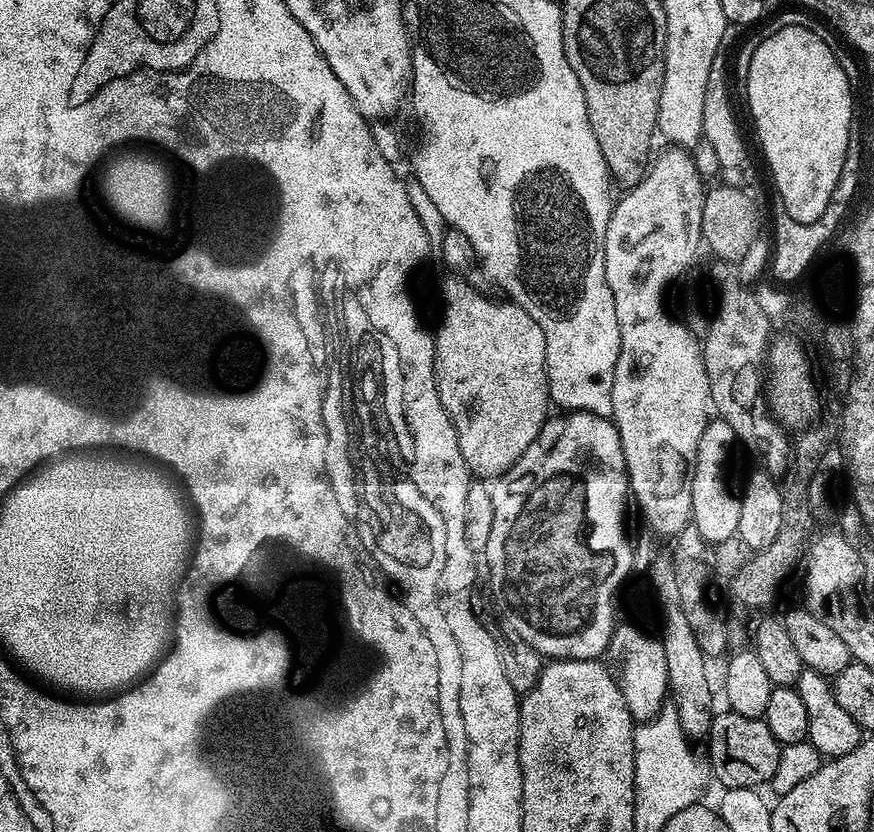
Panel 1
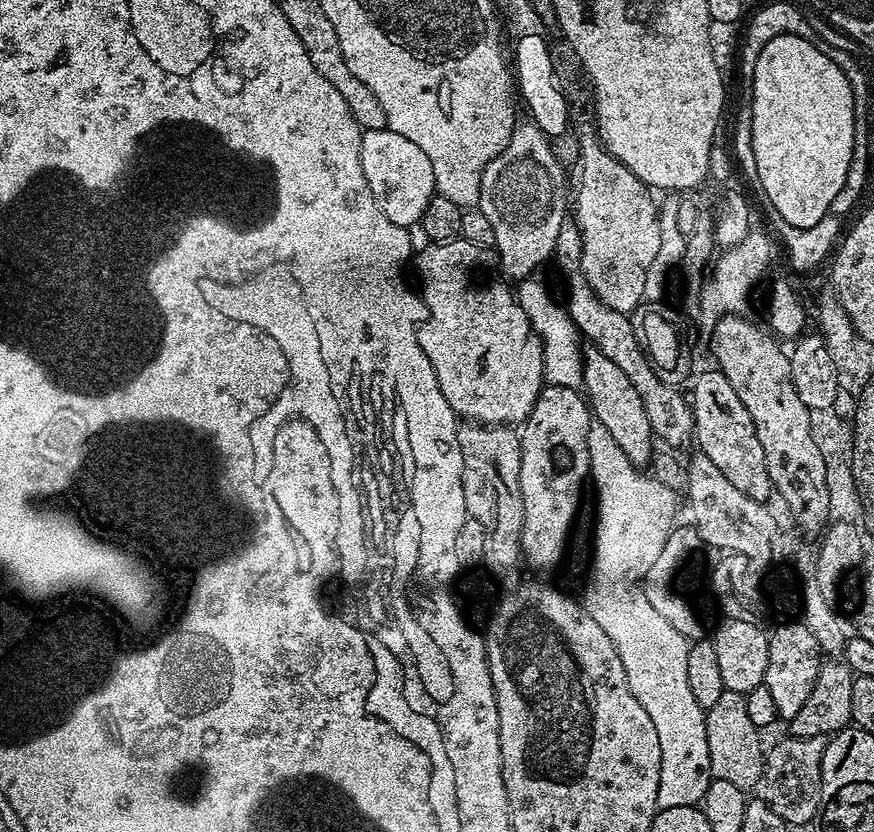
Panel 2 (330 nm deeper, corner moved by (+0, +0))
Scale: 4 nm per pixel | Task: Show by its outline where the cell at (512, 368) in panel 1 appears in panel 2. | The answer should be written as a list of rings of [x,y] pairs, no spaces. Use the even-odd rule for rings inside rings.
[[[463,238],[433,243],[419,256],[420,253],[415,257],[414,268],[416,264],[420,271],[428,321],[416,328],[416,340],[426,358],[430,358],[430,366],[434,366],[446,402],[453,412],[465,412],[468,418],[488,426],[516,426],[516,423],[527,421],[540,389],[546,384],[544,346],[534,334],[529,313],[514,299],[513,289],[503,284],[497,261],[493,257],[492,261],[489,253],[474,242]]]

